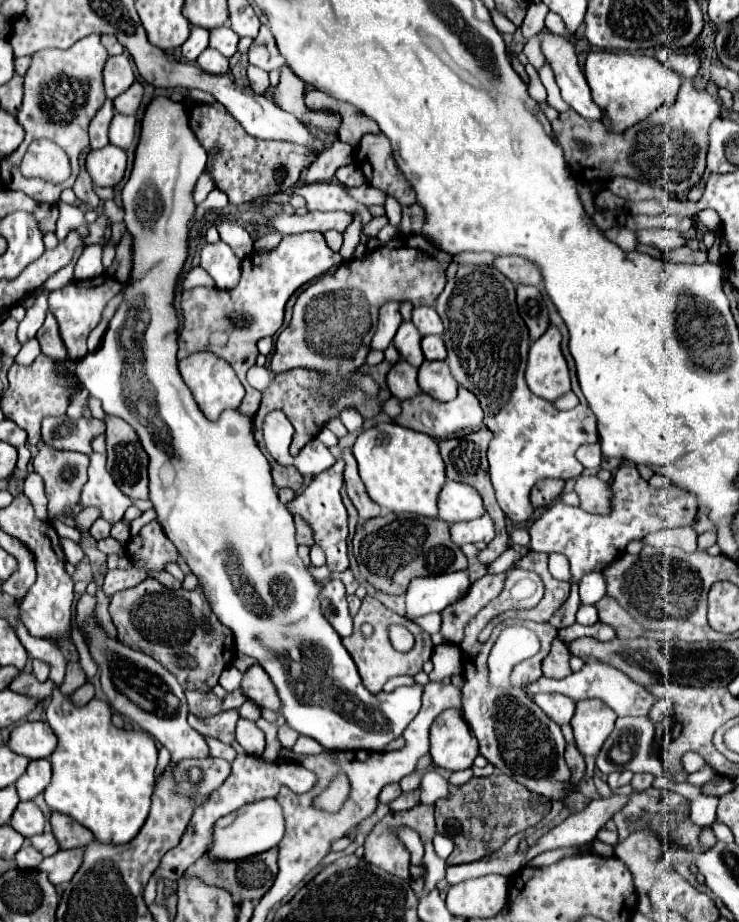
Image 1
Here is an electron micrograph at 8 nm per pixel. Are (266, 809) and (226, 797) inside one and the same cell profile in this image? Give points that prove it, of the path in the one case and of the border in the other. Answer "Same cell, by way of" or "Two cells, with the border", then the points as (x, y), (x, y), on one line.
Two cells, with the border (208, 852), (214, 842), (215, 824), (220, 818), (237, 811), (248, 803), (255, 803), (267, 798), (276, 798)

